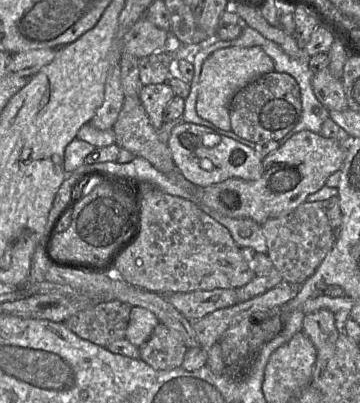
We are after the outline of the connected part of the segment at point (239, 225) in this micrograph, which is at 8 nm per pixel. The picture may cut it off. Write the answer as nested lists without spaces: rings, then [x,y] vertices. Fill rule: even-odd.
[[[207,211],[217,222],[225,226],[235,243],[240,247],[249,247],[267,255],[267,244],[261,226],[252,219],[236,219]]]

